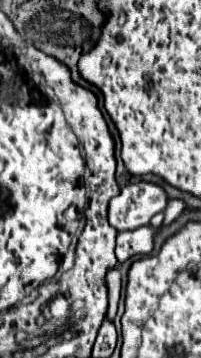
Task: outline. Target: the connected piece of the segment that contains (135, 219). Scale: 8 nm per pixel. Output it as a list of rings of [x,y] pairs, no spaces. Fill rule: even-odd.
[[[132,183],[120,191],[110,201],[108,215],[110,215],[110,225],[116,231],[126,231],[126,229],[136,229],[140,225],[148,225],[150,219],[164,211],[166,207],[166,195],[162,187],[154,183]]]

